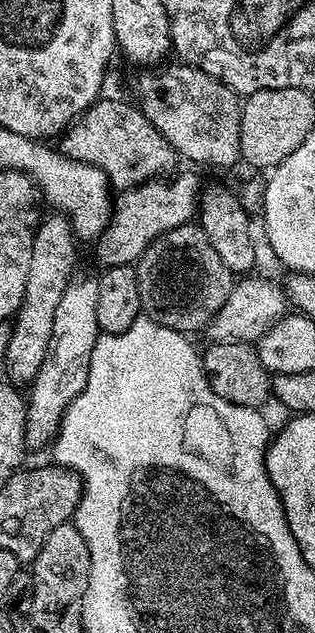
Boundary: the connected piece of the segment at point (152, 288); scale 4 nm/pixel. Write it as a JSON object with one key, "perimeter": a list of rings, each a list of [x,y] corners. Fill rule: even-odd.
{"perimeter":[[[193,222],[180,225],[164,233],[156,241],[152,241],[142,254],[142,258],[138,260],[136,270],[145,318],[156,321],[173,331],[183,333],[198,331],[201,327],[202,330],[209,328],[212,317],[220,313],[220,305],[228,301],[236,282],[234,272],[228,269],[228,265],[224,265],[224,261],[220,261],[216,249],[212,249],[212,241],[208,241],[204,229]]]}

